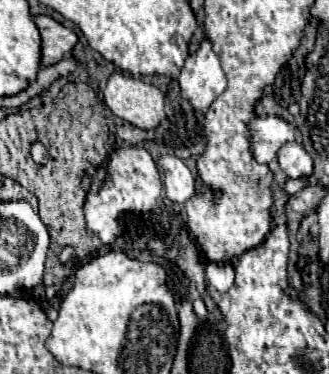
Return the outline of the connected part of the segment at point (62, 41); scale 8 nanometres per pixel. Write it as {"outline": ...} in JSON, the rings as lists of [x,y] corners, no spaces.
{"outline":[[[35,16],[35,24],[41,32],[41,64],[51,66],[63,60],[75,46],[77,36],[73,30],[61,26],[49,16]]]}

